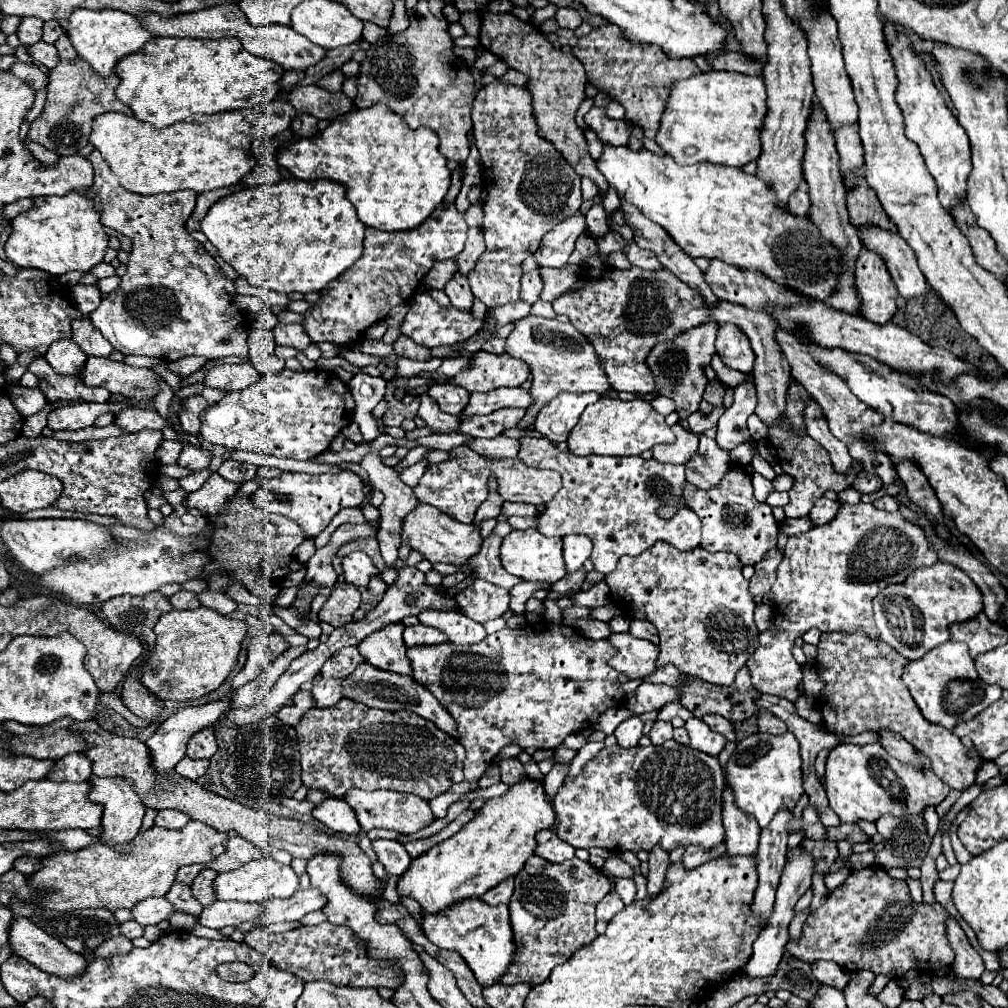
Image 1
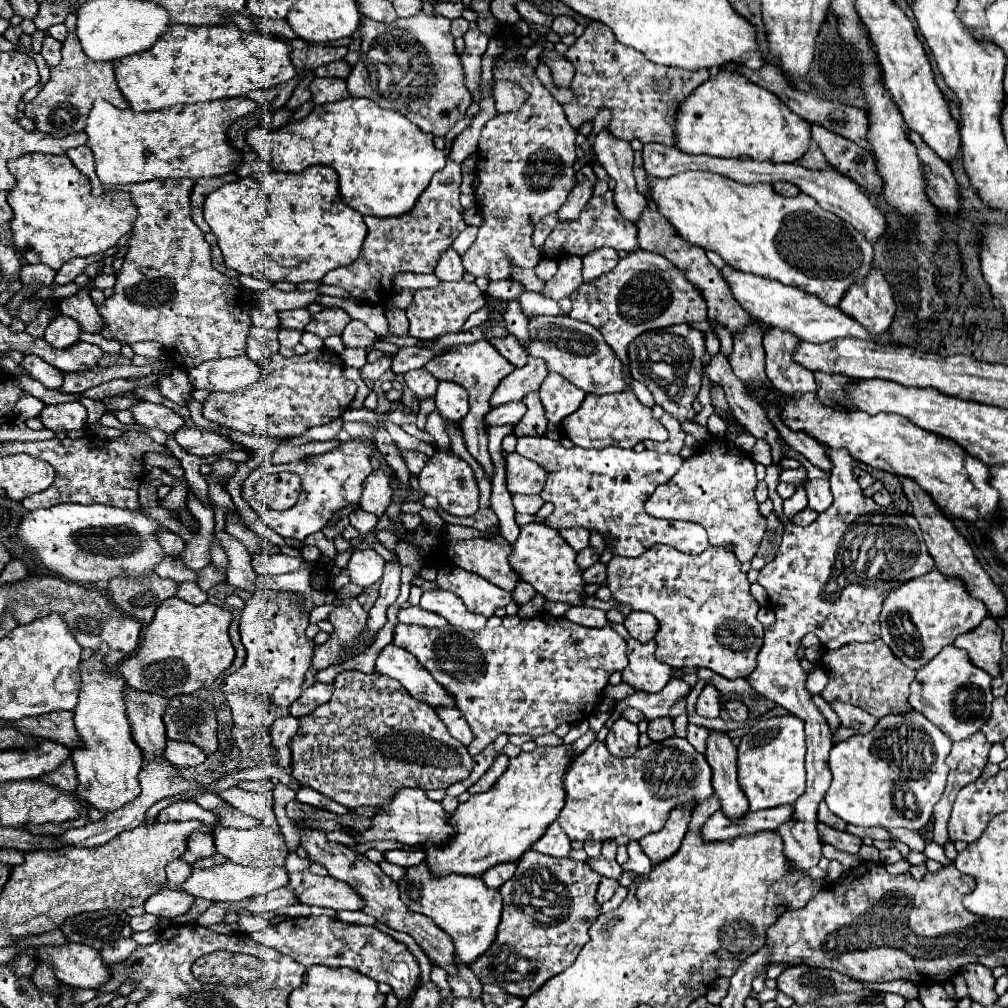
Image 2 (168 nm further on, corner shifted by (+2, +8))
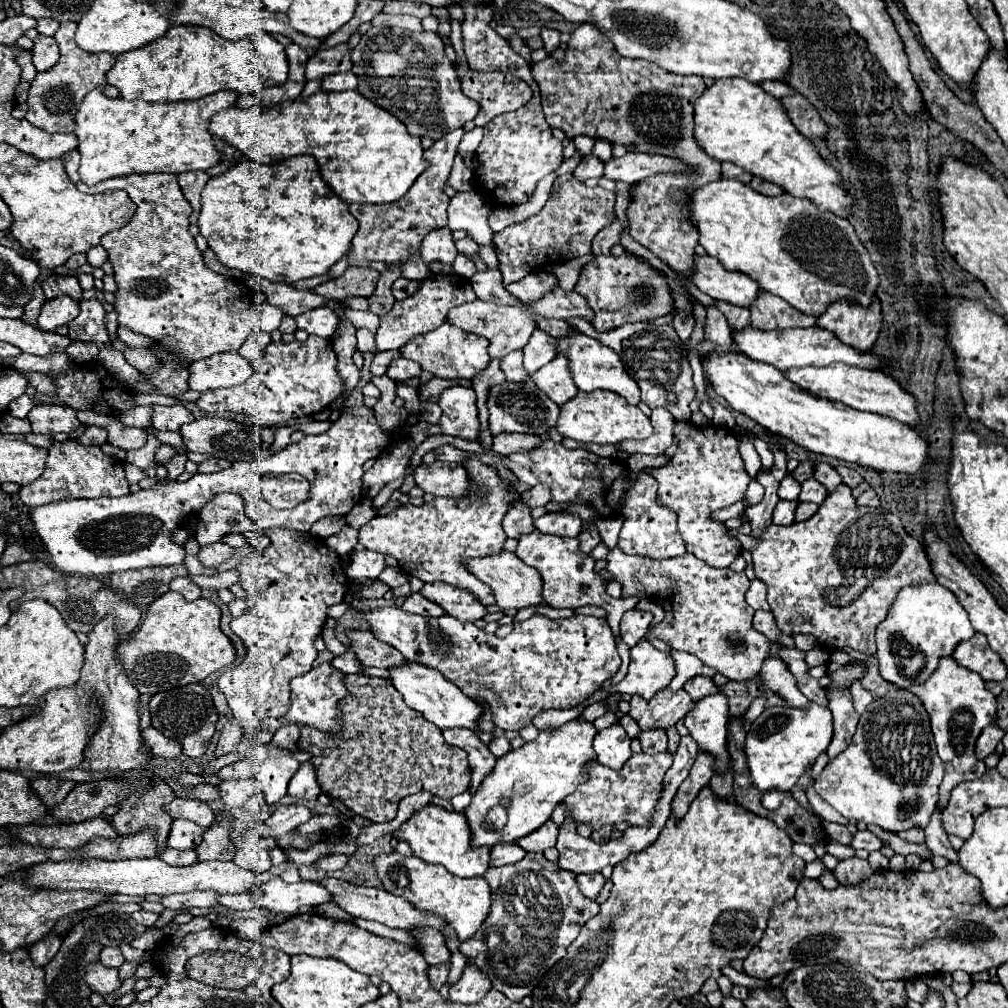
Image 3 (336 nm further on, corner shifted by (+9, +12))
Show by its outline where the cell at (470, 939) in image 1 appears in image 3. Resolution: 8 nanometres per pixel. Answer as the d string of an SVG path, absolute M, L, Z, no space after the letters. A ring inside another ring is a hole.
M397 853L379 855L375 859L375 867L379 879L383 881L383 889L407 899L411 905L417 905L417 909L431 911L433 915L445 919L445 923L455 929L459 943L473 937L473 933L477 933L477 929L483 925L485 917L489 917L489 883L483 877L459 877L449 873L443 865L433 865L421 861L419 857L403 857Z

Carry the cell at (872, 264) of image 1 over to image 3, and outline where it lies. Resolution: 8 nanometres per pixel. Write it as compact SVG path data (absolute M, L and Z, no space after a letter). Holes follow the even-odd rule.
M835 301L817 319L817 325L835 333L843 343L869 351L881 331L881 301L873 301L869 307L855 301Z

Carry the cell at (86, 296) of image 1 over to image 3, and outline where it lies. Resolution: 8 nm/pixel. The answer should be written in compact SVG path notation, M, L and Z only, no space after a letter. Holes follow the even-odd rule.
M89 299L79 303L79 315L69 323L69 337L77 341L93 341L93 343L107 343L109 335L103 325L105 309L99 299Z

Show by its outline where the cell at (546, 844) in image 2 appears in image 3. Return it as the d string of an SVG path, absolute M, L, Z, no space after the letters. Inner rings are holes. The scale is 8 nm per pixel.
M549 819L545 825L541 825L537 831L521 837L517 841L519 847L523 847L525 851L545 851L549 847L555 847L557 843L557 835L559 835L559 829L557 825Z

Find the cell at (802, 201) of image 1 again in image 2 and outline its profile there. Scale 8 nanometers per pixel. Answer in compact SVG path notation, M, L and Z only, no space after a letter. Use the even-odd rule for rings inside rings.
M772 183L772 189L778 193L778 195L784 195L784 197L794 197L800 193L800 189L792 183Z

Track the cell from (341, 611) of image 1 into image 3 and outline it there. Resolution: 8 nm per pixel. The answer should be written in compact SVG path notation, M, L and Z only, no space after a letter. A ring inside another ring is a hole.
M361 629L347 631L347 637L351 641L349 651L353 651L359 657L359 661L367 667L387 669L387 667L405 663L405 657L401 657L401 653L395 647L377 641L373 637L373 633L369 633L369 629L365 629L365 631L361 631Z

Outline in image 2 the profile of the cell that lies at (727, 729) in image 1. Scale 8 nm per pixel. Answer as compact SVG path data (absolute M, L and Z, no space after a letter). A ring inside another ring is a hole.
M706 685L698 697L696 711L702 717L718 717L720 715L720 691L714 685Z

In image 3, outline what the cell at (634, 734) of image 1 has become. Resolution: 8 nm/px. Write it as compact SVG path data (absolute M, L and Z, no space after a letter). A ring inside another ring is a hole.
M613 723L595 735L595 753L603 765L621 769L631 757L631 739L619 723Z

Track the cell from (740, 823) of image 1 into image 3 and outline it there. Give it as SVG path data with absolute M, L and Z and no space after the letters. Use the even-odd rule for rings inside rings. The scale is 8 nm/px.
M723 693L703 697L685 717L685 727L697 741L699 749L713 755L715 773L725 773L731 761L727 751L727 721L729 711Z

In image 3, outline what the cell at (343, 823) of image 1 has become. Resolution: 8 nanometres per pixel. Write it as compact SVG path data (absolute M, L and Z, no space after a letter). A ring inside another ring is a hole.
M301 763L301 769L293 775L289 781L287 795L301 799L301 801L317 801L321 795L321 789L317 787L315 769L309 763Z

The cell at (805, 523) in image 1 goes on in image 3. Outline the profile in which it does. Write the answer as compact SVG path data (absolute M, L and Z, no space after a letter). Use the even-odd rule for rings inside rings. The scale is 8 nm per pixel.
M799 503L797 511L795 511L795 521L807 521L811 515L815 515L819 507L815 503Z

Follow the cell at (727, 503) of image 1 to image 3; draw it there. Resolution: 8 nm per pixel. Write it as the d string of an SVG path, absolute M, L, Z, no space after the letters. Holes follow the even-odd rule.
M677 421L675 423L675 437L679 439L679 447L675 451L675 455L671 457L671 461L665 467L659 467L653 475L659 483L657 489L657 501L669 509L673 509L673 513L677 513L679 517L679 533L683 537L683 541L687 543L687 551L693 553L695 557L699 557L701 561L705 561L711 567L729 567L735 557L739 555L741 549L741 541L737 539L737 535L731 533L731 529L727 529L725 523L715 521L711 515L723 507L729 507L733 503L737 503L739 499L743 499L747 485L749 485L749 475L745 471L743 459L739 455L739 441L735 439L731 429L725 427L715 427L715 425L707 425L707 427L691 427L691 423L683 423Z

